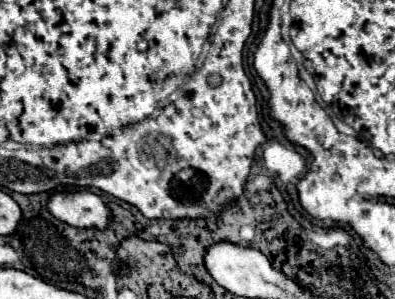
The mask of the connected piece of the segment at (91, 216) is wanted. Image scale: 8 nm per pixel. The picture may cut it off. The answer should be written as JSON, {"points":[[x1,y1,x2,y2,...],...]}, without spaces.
{"points":[[57,192,49,200,49,212,75,228,109,228,113,212,101,196,93,192]]}

